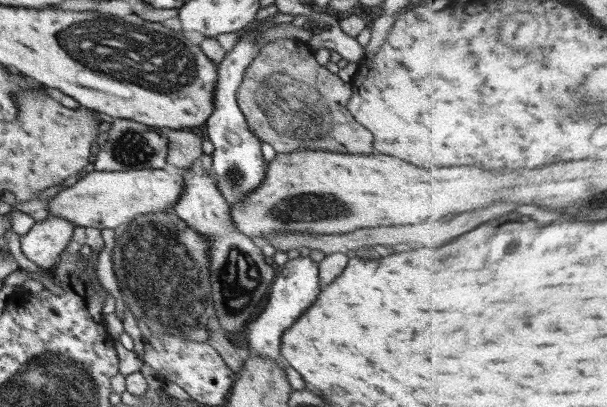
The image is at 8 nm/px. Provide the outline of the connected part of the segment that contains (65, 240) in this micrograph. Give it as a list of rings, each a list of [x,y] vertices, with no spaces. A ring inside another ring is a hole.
[[[50,216],[20,236],[22,253],[38,267],[51,270],[74,234],[74,223],[63,218]]]

